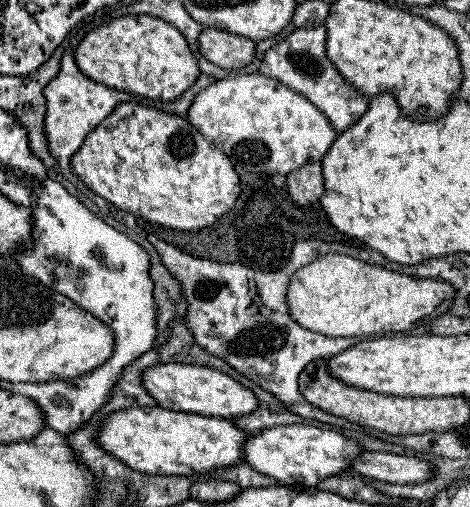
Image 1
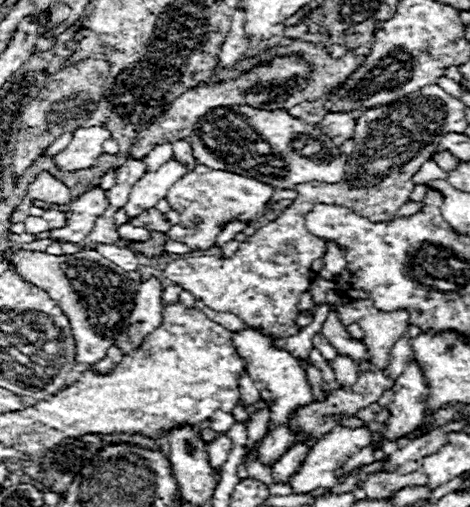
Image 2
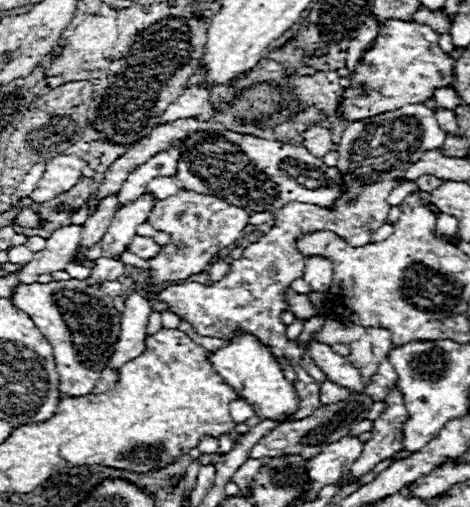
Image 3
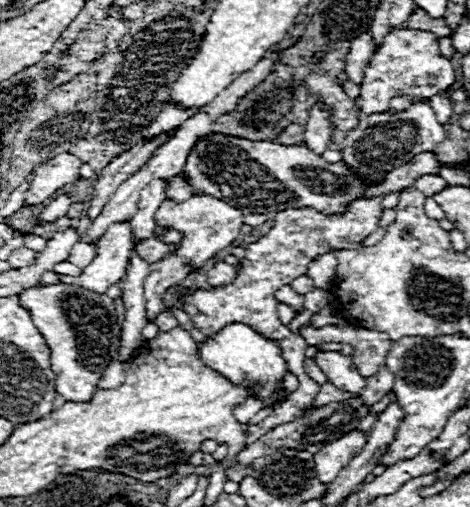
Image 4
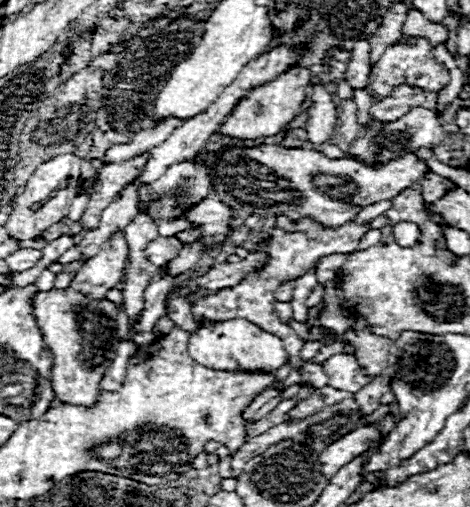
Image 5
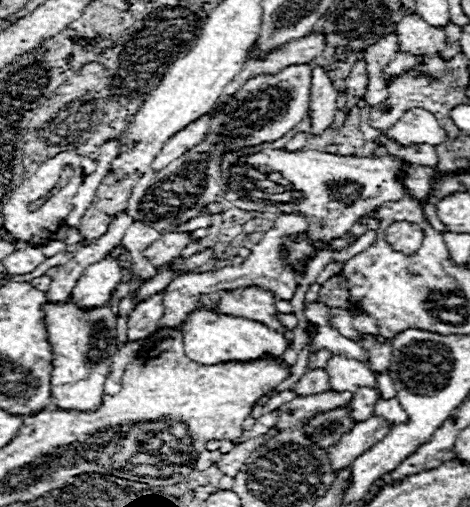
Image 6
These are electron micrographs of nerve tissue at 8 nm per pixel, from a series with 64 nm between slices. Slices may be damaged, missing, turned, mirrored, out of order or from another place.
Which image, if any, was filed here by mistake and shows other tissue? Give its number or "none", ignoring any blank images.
1

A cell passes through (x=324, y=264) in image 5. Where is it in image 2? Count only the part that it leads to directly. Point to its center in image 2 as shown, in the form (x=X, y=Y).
(x=333, y=262)

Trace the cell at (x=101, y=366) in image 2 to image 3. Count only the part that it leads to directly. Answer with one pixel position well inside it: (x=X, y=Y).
(x=107, y=381)

